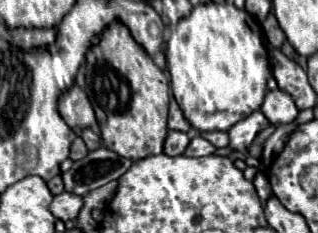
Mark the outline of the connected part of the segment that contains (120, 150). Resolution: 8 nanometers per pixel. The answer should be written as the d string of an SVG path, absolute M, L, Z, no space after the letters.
M111 22L103 30L99 42L87 50L85 82L85 92L97 114L103 144L109 150L131 160L141 160L163 152L163 142L167 136L169 78L135 42L123 22Z

